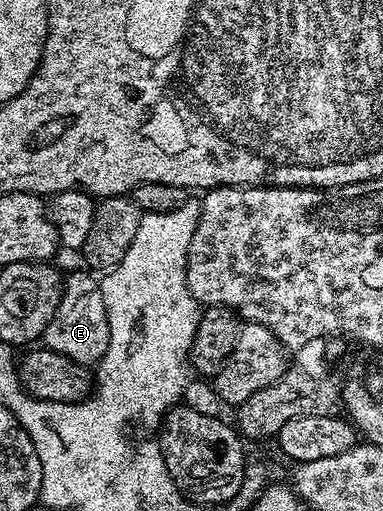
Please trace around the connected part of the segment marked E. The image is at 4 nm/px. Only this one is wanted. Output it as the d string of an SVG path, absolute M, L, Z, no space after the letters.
M72 277L66 281L67 292L63 294L60 302L60 311L50 319L50 323L45 327L42 334L42 341L47 348L52 349L58 355L66 355L66 359L76 361L85 367L95 366L104 357L104 352L108 346L108 340L112 332L108 326L108 312L104 296L100 294L97 282L91 281L88 277Z

